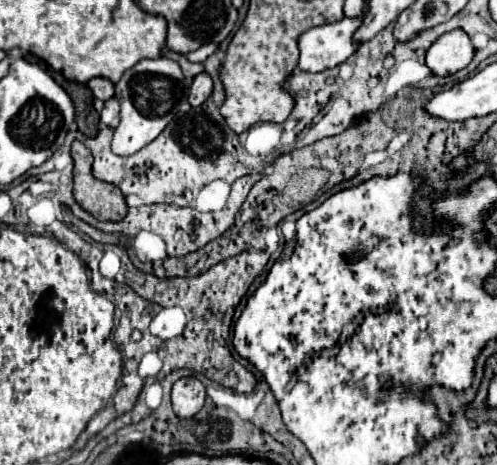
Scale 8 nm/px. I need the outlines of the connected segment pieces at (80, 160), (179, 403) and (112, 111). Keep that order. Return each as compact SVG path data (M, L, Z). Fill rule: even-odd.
M72 143L74 159L74 199L98 221L122 221L128 213L126 199L116 185L94 179L90 171L92 153L84 143Z
M196 377L178 379L172 387L172 407L180 419L194 417L206 401L206 387Z
M114 97L104 103L104 109L102 109L100 117L108 127L112 127L112 129L118 127L118 123L120 123L120 105L118 105L118 101Z

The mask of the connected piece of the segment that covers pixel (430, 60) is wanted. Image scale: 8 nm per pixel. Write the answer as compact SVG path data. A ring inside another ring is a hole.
M454 29L432 43L424 63L430 67L434 75L446 77L464 69L472 61L472 57L474 47L470 43L470 37L462 33L462 29Z

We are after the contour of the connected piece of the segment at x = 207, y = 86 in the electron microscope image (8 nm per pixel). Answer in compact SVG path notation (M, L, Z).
M200 73L194 77L192 87L190 87L190 95L188 95L188 103L192 107L202 105L208 97L212 95L212 77L208 73Z

